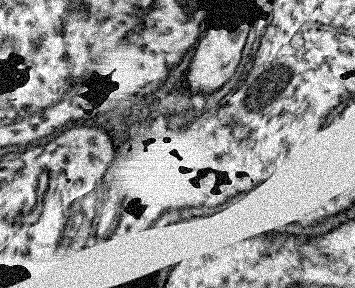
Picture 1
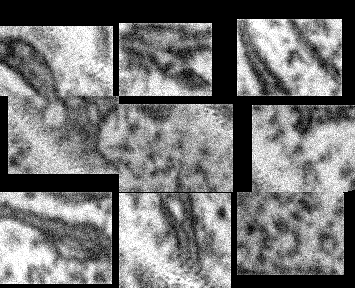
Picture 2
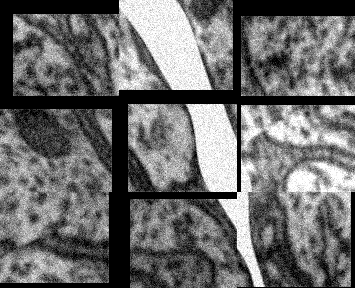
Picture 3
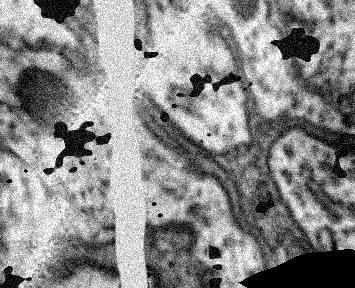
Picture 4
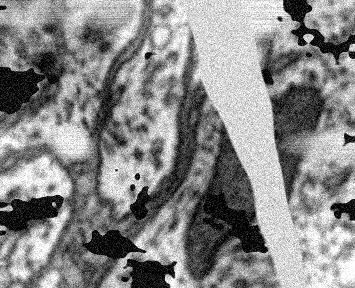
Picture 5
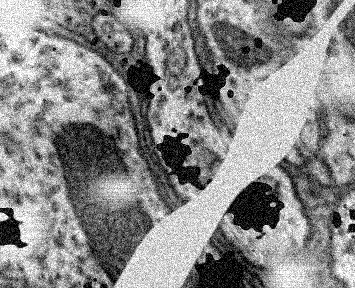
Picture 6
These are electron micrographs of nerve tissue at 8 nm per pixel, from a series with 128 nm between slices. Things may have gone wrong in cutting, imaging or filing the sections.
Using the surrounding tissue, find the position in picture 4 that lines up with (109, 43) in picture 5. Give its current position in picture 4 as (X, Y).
(240, 1)

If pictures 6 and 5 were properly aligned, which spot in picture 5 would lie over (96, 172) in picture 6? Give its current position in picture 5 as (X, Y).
(282, 139)

